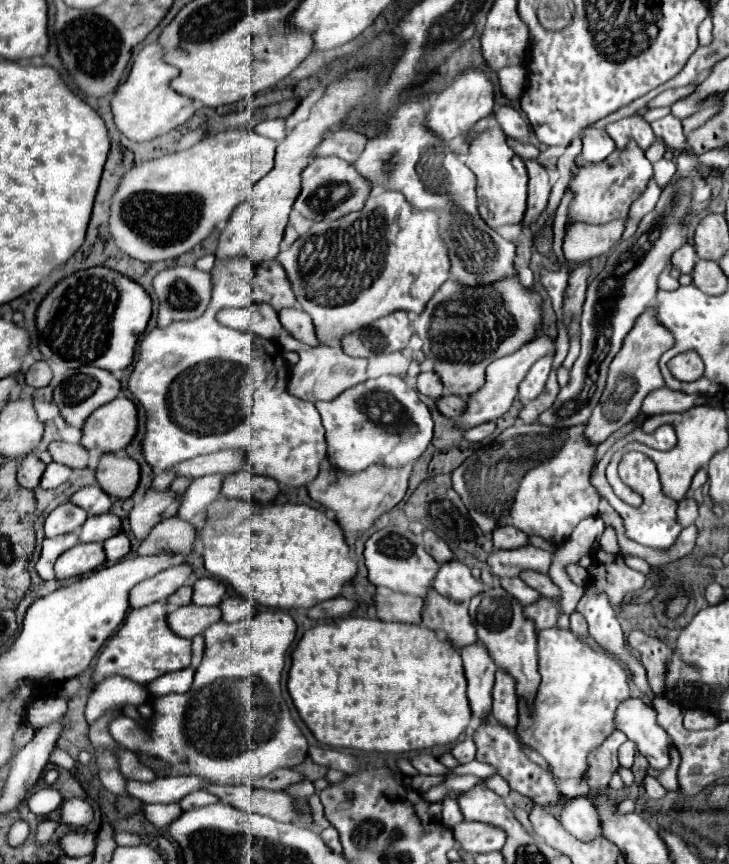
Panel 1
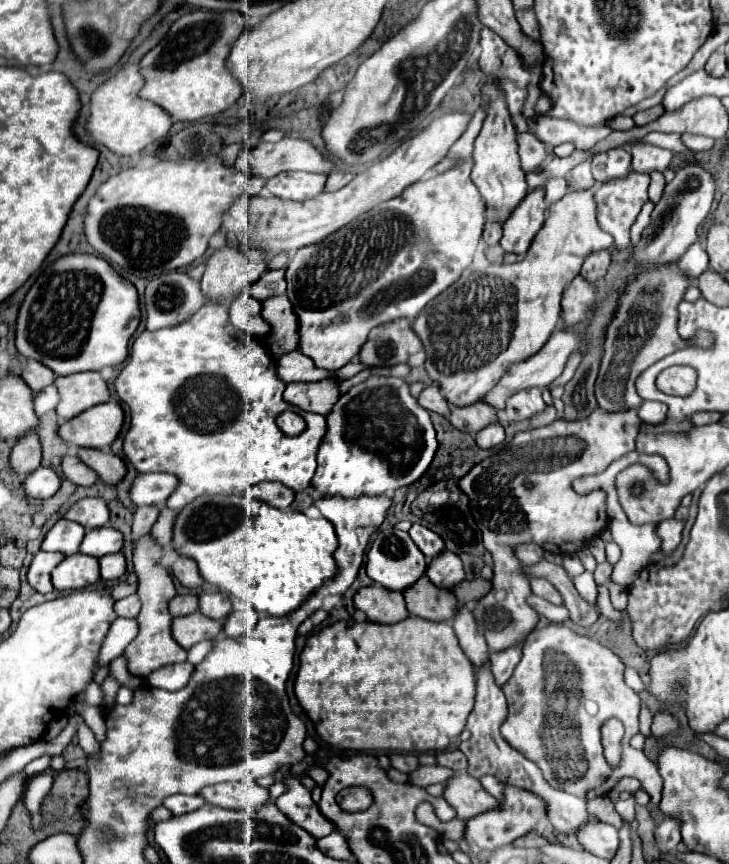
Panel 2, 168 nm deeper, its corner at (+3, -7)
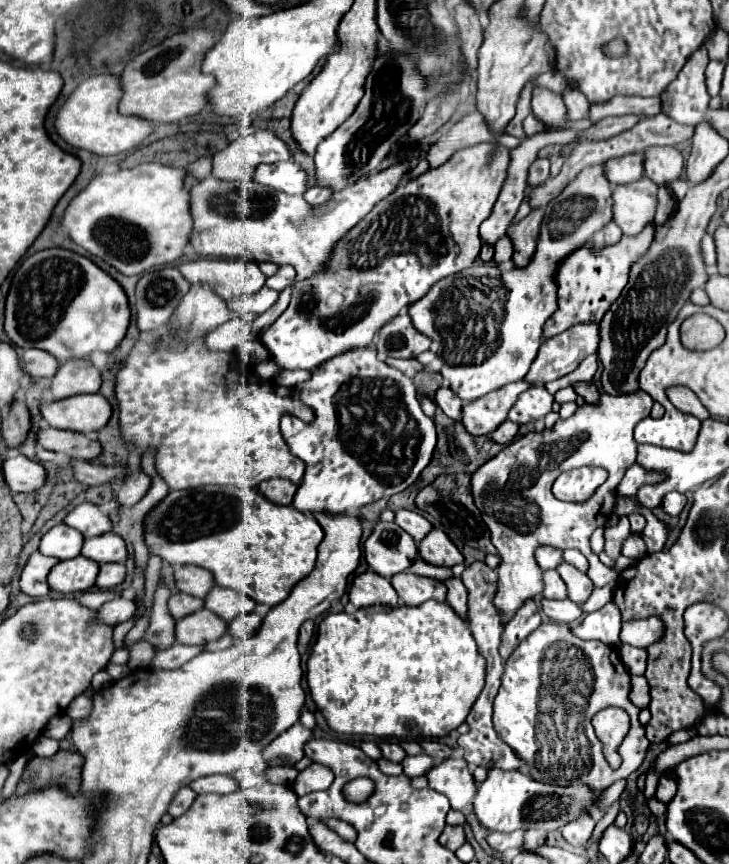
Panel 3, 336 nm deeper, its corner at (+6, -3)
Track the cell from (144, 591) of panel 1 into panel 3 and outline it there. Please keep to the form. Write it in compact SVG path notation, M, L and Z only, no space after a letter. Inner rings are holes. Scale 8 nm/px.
M118 597L118 599L112 599L112 601L104 603L98 609L98 619L112 625L112 627L116 627L118 623L128 621L134 613L136 613L136 603L124 599L124 597Z

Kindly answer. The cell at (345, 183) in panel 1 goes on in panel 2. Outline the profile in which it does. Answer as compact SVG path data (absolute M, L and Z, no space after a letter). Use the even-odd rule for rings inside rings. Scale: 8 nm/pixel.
M281 173L265 183L265 187L279 199L307 201L323 191L325 175L319 173Z

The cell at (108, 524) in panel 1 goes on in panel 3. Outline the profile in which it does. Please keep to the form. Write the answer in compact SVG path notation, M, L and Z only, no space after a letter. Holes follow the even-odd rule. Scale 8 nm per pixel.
M104 533L98 537L84 539L82 555L88 559L96 559L96 563L124 563L126 545L120 535Z

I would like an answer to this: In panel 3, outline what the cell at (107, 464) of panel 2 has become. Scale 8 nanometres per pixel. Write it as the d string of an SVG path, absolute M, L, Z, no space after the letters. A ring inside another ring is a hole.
M42 429L38 433L38 443L50 451L60 451L70 455L72 459L82 461L94 461L102 455L102 445L88 435L74 433L74 431L62 431L62 429Z

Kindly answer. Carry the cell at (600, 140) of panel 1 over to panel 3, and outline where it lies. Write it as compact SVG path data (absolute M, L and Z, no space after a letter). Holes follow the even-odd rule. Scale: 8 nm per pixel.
M642 153L624 155L620 159L610 159L604 165L604 175L612 185L632 183L642 177Z

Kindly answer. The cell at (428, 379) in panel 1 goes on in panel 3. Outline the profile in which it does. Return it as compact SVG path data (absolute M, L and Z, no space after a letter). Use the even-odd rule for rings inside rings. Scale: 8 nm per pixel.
M440 387L434 395L434 403L450 417L450 419L460 419L460 409L462 409L462 401L458 399L458 395L454 395L454 391L450 391L448 387Z

